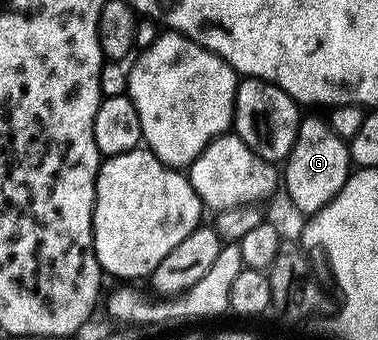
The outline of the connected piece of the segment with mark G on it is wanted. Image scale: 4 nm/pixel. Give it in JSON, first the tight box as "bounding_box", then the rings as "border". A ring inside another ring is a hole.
{"bounding_box":[284,116,352,214],"border":[[[310,116],[299,123],[294,148],[286,157],[284,167],[284,188],[286,184],[291,202],[305,214],[313,214],[344,187],[352,171],[352,161],[347,141],[339,138],[323,117],[321,120],[318,116]]]}

